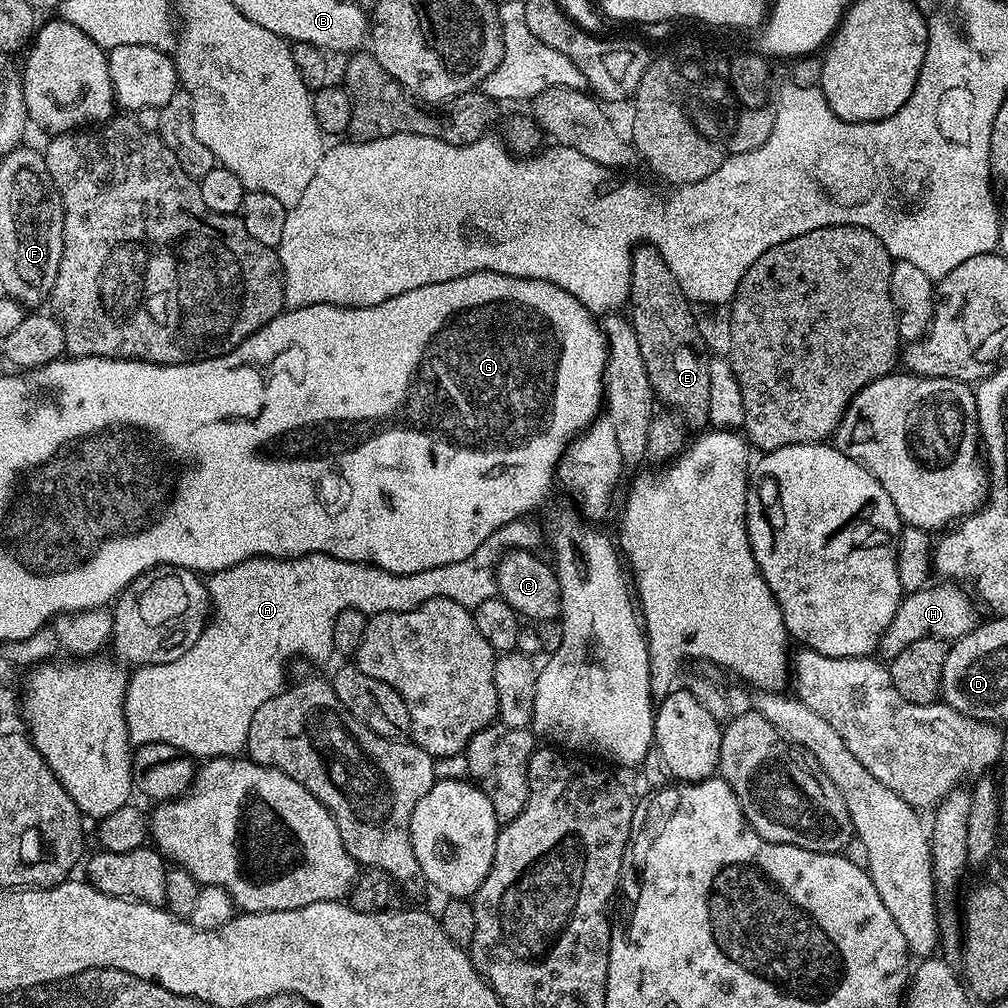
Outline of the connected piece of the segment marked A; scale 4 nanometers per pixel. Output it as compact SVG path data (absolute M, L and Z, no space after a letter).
M518 518L514 522L494 530L494 534L490 534L488 541L482 546L478 546L478 550L474 550L474 554L470 558L462 558L462 562L450 562L450 566L438 566L434 570L422 570L418 574L390 574L386 570L374 567L373 564L359 564L349 560L339 560L326 552L312 552L309 556L293 556L291 560L276 560L273 556L256 556L253 560L236 564L232 568L227 568L221 572L213 572L206 580L210 601L210 619L205 624L204 633L198 638L198 642L194 642L194 646L190 646L190 650L186 650L186 654L182 654L182 658L174 658L174 662L166 662L165 664L145 664L137 667L133 671L136 673L127 679L124 689L124 713L126 714L129 741L136 746L141 744L169 744L175 748L182 749L193 758L236 756L243 753L248 742L248 731L250 730L250 722L254 718L254 714L266 701L274 698L278 693L284 691L286 687L284 667L287 666L288 659L291 656L305 656L308 660L320 660L323 658L324 652L331 653L333 651L334 618L338 618L338 614L342 614L342 610L358 608L365 614L375 613L377 608L381 612L405 612L406 610L414 610L418 606L422 606L422 602L433 600L439 596L450 598L454 602L474 610L482 602L489 600L491 596L497 595L497 564L504 554L512 549L536 550L539 549L539 544L539 526L532 521L532 518Z

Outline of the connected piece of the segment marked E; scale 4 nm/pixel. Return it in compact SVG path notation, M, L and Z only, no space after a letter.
M649 243L639 245L632 253L632 277L626 308L632 311L630 321L637 334L655 399L665 409L678 413L689 429L707 429L710 406L708 344L696 325L693 301L686 298L678 278L670 274L666 258L662 258L662 254L658 254L658 250Z

